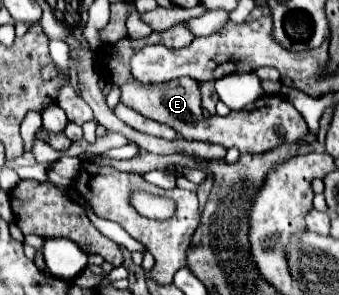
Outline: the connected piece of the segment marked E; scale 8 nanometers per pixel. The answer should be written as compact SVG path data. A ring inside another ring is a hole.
M181 22L149 37L149 39L135 41L135 39L127 37L127 39L119 41L117 45L103 47L103 51L99 49L99 63L107 65L111 81L121 87L121 101L125 105L129 105L143 117L149 117L157 123L173 127L181 137L187 137L189 141L211 141L215 145L223 145L225 149L237 147L241 153L259 155L259 153L267 153L267 151L279 147L281 143L299 143L309 133L307 123L301 117L301 113L283 95L263 95L261 99L247 105L245 109L231 111L227 117L219 117L219 115L205 117L201 111L201 93L197 81L189 79L189 77L181 77L181 79L167 81L167 83L143 85L131 75L129 59L133 55L133 47L143 47L149 41L158 41L169 48L181 49L188 46L193 39L193 33ZM277 125L281 125L285 129L283 137L273 131Z

